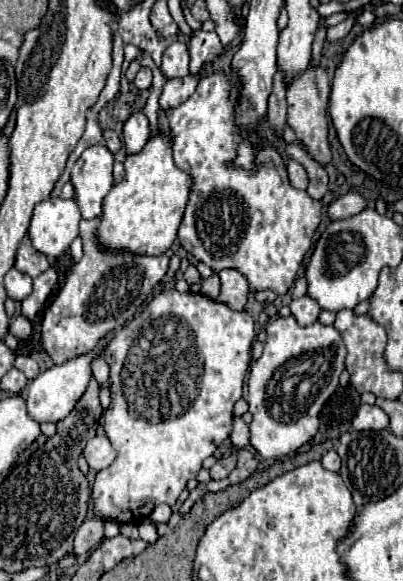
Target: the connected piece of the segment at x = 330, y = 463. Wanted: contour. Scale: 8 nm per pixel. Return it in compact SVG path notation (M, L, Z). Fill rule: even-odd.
M330 450L328 454L324 454L324 458L322 458L322 466L326 468L326 470L332 470L332 472L340 472L340 456L336 454L336 450Z

